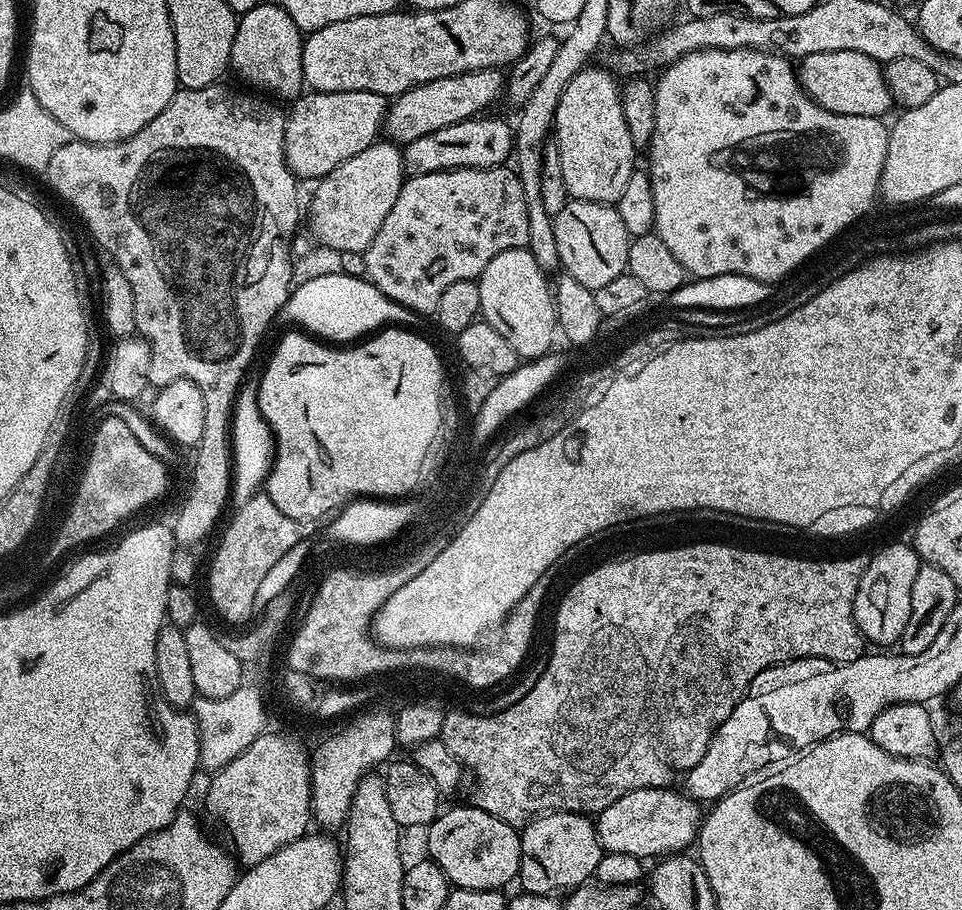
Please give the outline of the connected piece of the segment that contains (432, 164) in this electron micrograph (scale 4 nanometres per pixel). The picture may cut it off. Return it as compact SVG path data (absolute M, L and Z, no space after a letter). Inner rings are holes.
M484 114L471 120L454 122L454 126L442 126L434 134L414 138L414 142L403 145L404 171L408 176L434 174L455 168L499 168L514 152L514 128L511 123L496 116Z

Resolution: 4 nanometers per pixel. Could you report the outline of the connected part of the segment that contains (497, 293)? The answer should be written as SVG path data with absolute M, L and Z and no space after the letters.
M527 248L502 250L498 258L490 258L490 266L482 270L478 283L482 294L480 316L483 323L494 326L494 330L514 346L517 357L525 361L536 360L553 351L552 339L558 336L554 288L532 252Z

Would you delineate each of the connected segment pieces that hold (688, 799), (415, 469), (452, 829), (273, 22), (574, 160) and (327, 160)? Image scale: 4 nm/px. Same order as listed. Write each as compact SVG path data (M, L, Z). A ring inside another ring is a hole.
M671 787L643 788L642 790L630 790L630 794L622 794L618 802L610 802L595 817L596 833L605 852L617 852L618 854L634 854L641 858L656 856L663 858L673 854L683 853L697 843L702 823L702 808L697 801L683 791L672 792Z
M388 326L377 331L371 338L351 346L329 346L308 334L292 330L289 336L284 336L276 344L268 365L262 368L260 377L259 404L261 414L272 430L275 440L274 459L268 470L266 479L266 494L290 518L301 522L320 520L327 512L335 513L345 502L353 498L400 498L411 493L412 487L421 483L420 455L422 446L426 446L430 434L438 432L436 428L436 401L442 397L444 388L444 364L436 353L436 348L428 340L415 336L415 331L405 330L400 326Z
M475 806L447 808L427 825L427 859L433 860L442 874L446 874L449 885L456 888L491 892L507 889L507 884L511 880L513 883L520 875L520 832L502 822L502 818L494 818L494 814L486 814L486 810Z
M270 2L257 3L237 21L231 47L231 69L250 84L251 89L281 101L293 101L303 93L305 87L302 74L303 37L303 32L288 11Z
M589 66L570 78L558 102L554 143L562 158L562 182L566 182L569 197L615 206L630 174L637 171L638 149L626 126L621 85L607 68Z
M308 90L295 101L294 106L296 109L289 111L284 121L284 157L289 170L297 178L316 182L346 162L346 158L354 158L354 154L362 154L362 150L377 143L382 132L386 100L366 90Z

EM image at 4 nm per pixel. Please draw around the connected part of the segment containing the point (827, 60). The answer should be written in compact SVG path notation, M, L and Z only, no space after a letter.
M830 50L826 54L810 54L803 57L798 64L800 87L818 106L830 110L834 114L847 116L883 117L887 108L893 107L892 95L886 86L884 69L879 60L870 58L866 54L858 54L858 50Z

